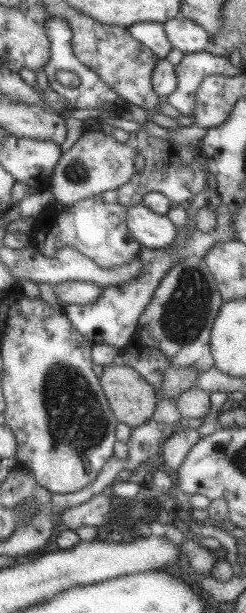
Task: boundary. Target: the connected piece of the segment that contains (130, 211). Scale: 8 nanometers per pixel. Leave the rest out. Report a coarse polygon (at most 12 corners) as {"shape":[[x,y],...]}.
{"shape":[[142,202],[125,223],[142,247],[164,249],[187,219],[184,205],[165,215]]}

